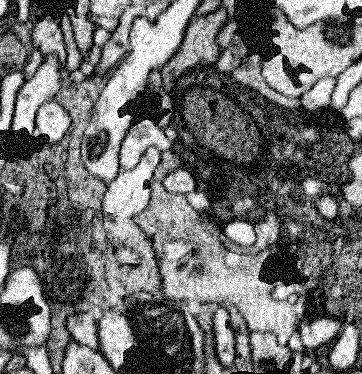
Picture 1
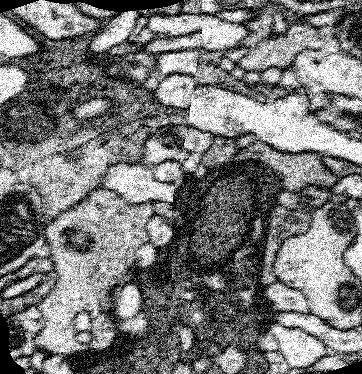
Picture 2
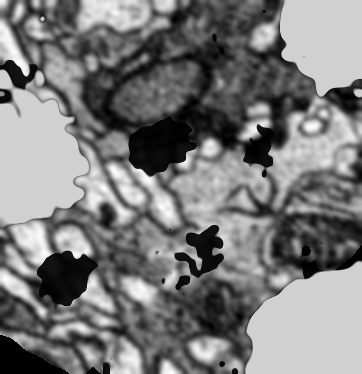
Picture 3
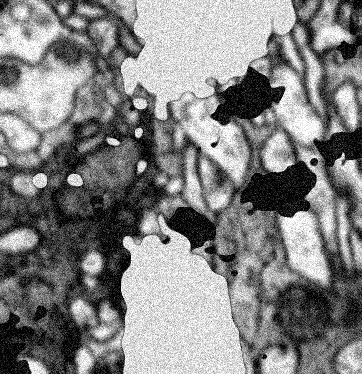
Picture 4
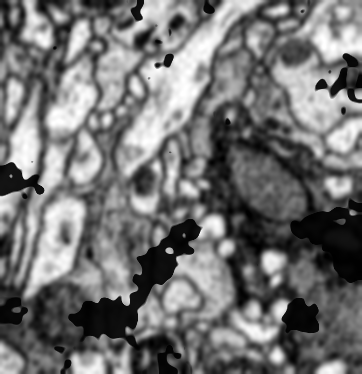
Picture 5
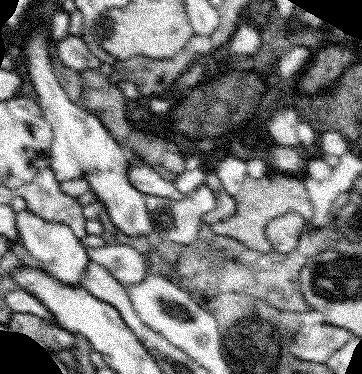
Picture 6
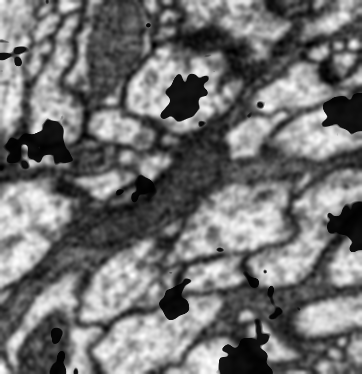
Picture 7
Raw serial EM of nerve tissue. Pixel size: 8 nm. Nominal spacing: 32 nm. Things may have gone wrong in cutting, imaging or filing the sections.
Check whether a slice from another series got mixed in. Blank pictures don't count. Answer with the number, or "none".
7

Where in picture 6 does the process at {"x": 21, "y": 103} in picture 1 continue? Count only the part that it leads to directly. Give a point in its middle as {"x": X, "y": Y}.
{"x": 62, "y": 254}

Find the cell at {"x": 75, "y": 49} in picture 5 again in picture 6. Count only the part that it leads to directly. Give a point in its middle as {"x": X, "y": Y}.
{"x": 3, "y": 217}

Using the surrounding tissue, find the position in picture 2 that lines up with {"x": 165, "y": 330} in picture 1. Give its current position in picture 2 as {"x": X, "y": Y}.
{"x": 13, "y": 227}

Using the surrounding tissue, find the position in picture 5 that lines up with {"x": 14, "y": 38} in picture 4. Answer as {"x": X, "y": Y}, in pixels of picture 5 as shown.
{"x": 347, "y": 38}

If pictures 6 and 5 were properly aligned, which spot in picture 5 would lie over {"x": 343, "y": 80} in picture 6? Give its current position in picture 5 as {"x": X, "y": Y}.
{"x": 344, "y": 293}

